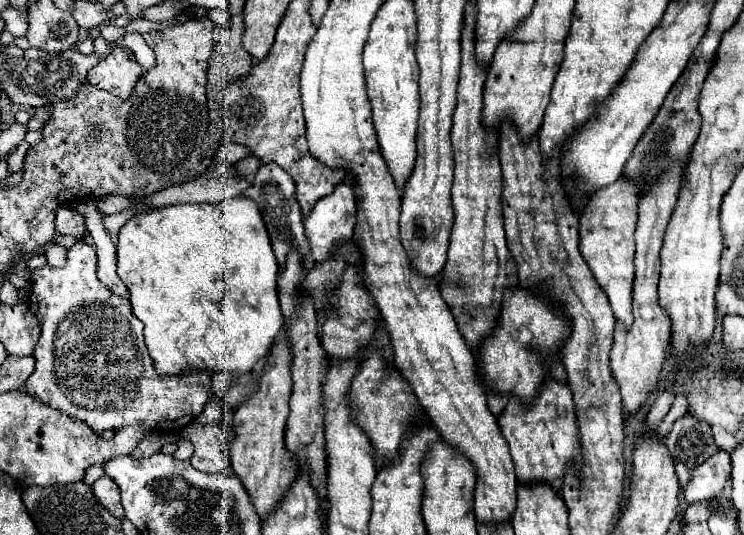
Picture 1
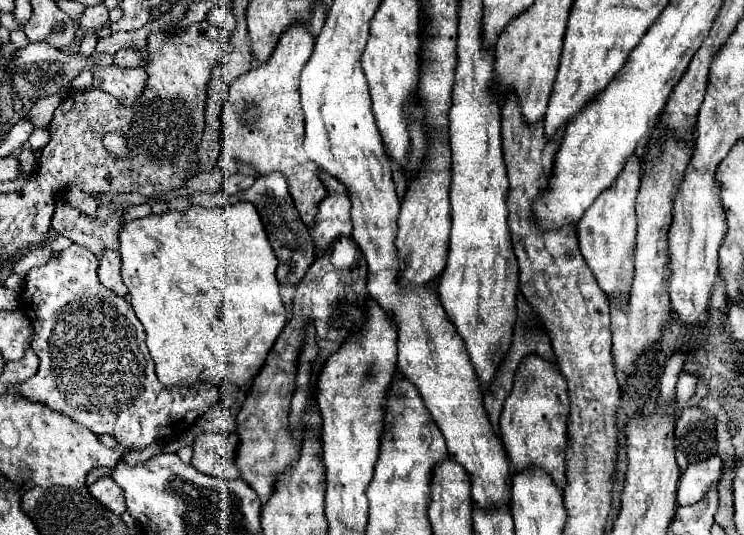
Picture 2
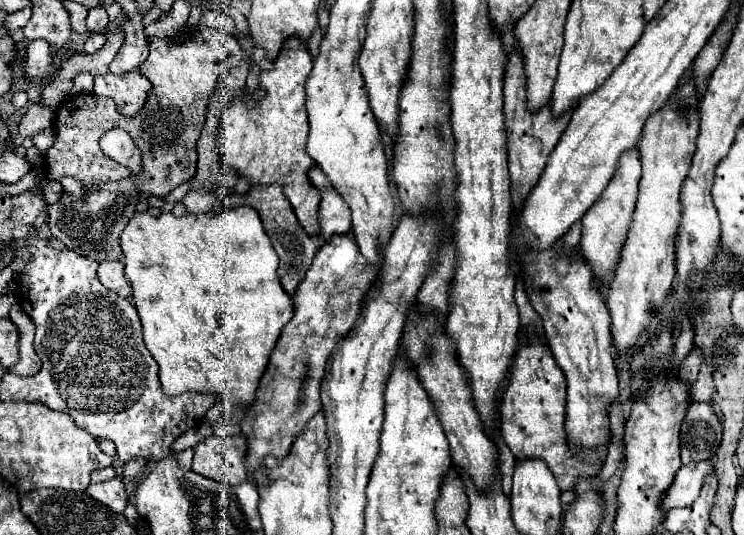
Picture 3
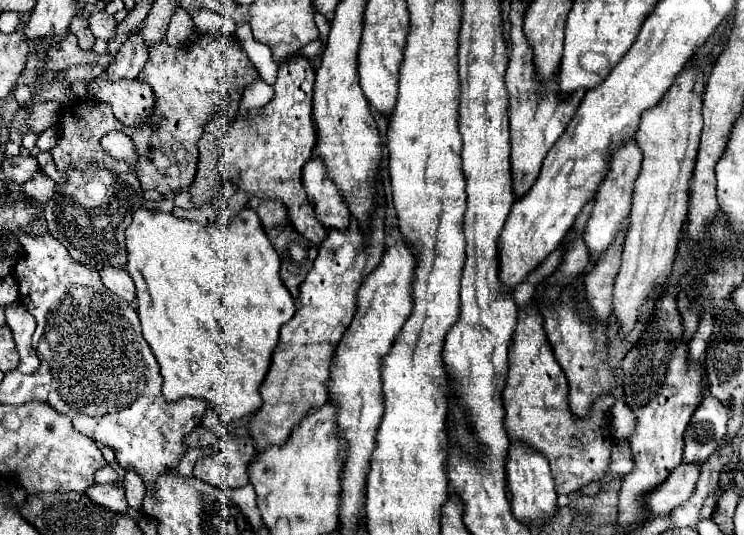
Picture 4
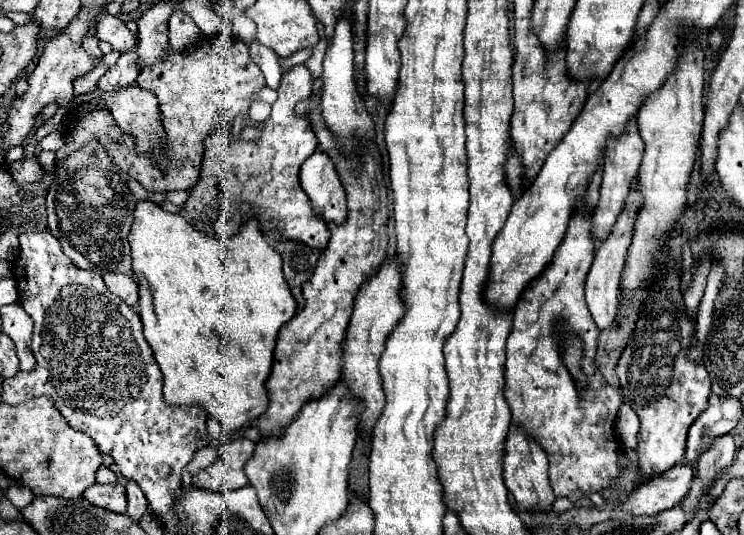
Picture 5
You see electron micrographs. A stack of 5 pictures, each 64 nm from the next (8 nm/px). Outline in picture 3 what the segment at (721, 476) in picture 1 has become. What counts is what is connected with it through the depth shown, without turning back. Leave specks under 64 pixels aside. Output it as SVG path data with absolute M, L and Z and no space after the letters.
M690 462L688 466L682 466L676 476L672 486L666 490L666 494L660 500L660 508L672 510L678 506L690 506L698 494L700 494L700 486L704 482L704 474L708 474L708 470L712 470L712 462Z

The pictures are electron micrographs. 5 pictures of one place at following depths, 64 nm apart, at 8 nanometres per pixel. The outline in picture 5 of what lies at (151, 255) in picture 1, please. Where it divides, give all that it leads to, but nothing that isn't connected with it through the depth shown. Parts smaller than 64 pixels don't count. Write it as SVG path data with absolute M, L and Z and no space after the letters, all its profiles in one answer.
M140 200L136 202L136 210L134 210L134 222L128 234L130 246L132 246L132 268L134 268L134 276L140 284L140 318L144 324L144 336L154 352L154 358L164 374L164 402L172 404L172 406L200 406L204 412L208 412L208 416L214 416L220 426L224 428L224 432L236 432L240 430L246 422L252 422L256 418L260 418L260 414L264 414L268 410L268 390L266 390L266 380L272 372L272 354L274 354L274 344L276 344L276 336L280 332L280 328L294 318L296 314L296 300L290 292L288 282L284 280L282 274L282 258L280 254L264 240L264 236L260 234L256 222L252 222L252 226L244 226L240 228L240 232L230 238L230 240L222 240L222 238L208 238L204 232L196 230L190 222L186 222L180 214L170 214L166 210L162 210L156 202L150 200Z

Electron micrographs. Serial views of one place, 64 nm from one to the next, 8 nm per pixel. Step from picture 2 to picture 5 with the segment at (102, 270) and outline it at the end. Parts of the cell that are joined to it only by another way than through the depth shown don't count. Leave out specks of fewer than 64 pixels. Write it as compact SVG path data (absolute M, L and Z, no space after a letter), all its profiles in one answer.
M104 274L104 282L108 286L110 292L116 292L116 296L120 296L128 306L136 306L138 304L138 284L132 276L126 274Z

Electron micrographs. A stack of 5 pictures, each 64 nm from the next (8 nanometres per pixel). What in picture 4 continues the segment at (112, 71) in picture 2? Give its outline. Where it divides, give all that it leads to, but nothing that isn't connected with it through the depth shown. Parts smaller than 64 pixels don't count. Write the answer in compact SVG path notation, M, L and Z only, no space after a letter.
M96 78L90 86L90 92L98 102L110 104L114 116L124 126L142 126L150 122L154 92L148 84L138 80L108 82L104 78Z

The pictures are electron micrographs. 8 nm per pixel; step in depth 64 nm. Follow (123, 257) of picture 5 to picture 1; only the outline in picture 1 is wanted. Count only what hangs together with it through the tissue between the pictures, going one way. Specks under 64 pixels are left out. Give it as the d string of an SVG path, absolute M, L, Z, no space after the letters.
M60 206L58 212L56 212L56 222L54 224L56 224L56 230L60 234L74 236L78 240L86 240L88 238L88 230L86 230L84 218L74 208Z

